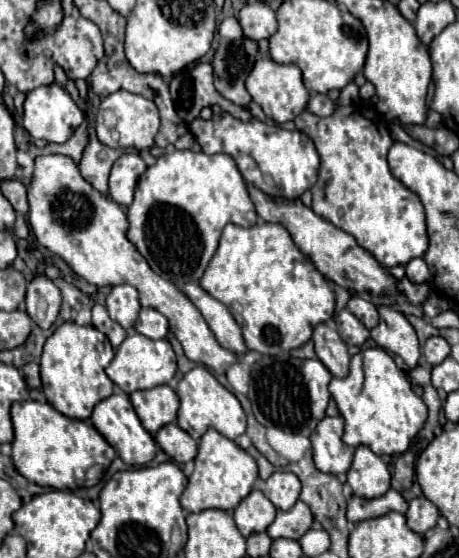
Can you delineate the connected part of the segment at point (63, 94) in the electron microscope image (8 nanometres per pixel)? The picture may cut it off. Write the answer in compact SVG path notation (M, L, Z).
M58 83L40 85L26 95L26 101L24 101L24 129L34 139L44 139L48 143L66 143L74 135L74 131L82 125L82 121L84 121L84 113L72 101L68 91L62 89Z

